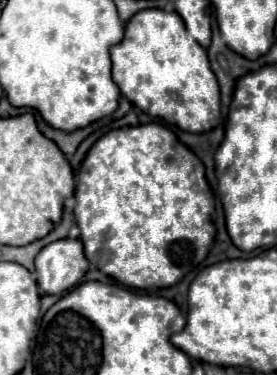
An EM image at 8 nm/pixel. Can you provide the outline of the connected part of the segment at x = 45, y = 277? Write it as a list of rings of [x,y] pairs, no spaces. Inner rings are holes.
[[[56,240],[36,256],[36,280],[42,294],[62,294],[74,288],[88,272],[80,240]]]

